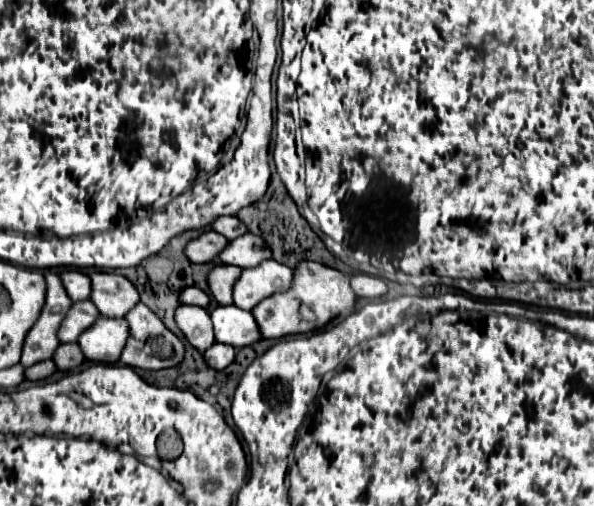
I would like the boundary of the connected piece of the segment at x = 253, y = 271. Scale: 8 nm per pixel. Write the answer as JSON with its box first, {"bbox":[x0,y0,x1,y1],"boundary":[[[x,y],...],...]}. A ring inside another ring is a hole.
{"bbox":[233,259,291,311],"boundary":[[[267,259],[257,267],[241,269],[241,275],[233,287],[233,305],[247,311],[253,309],[259,299],[285,291],[291,285],[291,275],[291,269],[275,259]]]}

